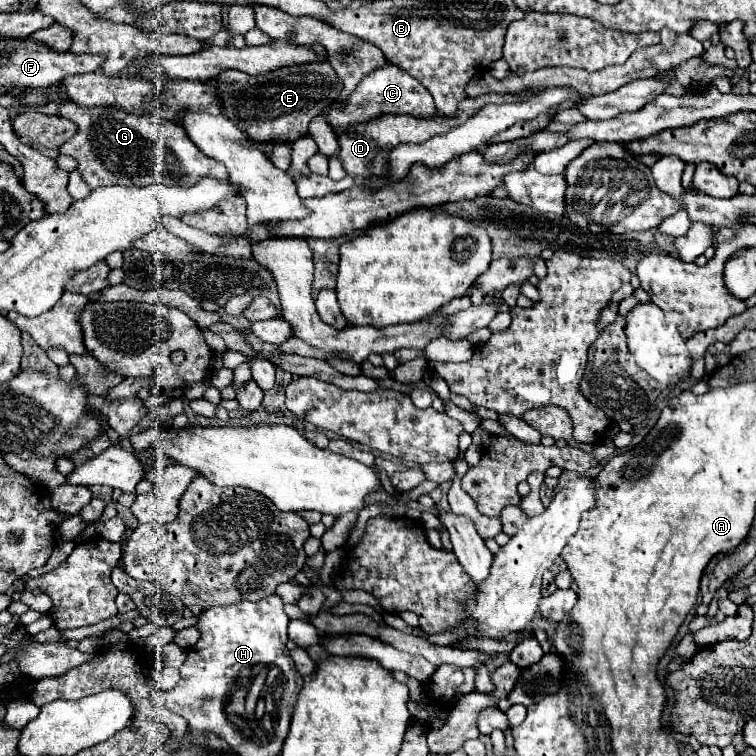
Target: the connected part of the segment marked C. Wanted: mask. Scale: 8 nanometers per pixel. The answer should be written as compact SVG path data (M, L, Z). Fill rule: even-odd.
M387 64L375 72L371 72L363 82L355 88L355 92L349 96L349 102L345 104L331 104L325 114L327 122L335 130L347 130L347 126L357 122L367 122L381 114L411 114L411 116L431 116L435 112L433 98L427 88L423 88L411 74L401 70L399 66Z

